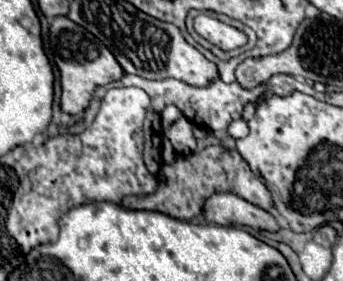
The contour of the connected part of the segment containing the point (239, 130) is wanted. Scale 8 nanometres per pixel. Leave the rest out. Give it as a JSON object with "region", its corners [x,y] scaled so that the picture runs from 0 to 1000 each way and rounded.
{"region":[[[694,423],[694,431],[676,431],[676,445],[665,452],[665,473],[682,488],[682,495],[700,495],[700,488],[717,488],[723,480],[723,445],[711,423]]]}

